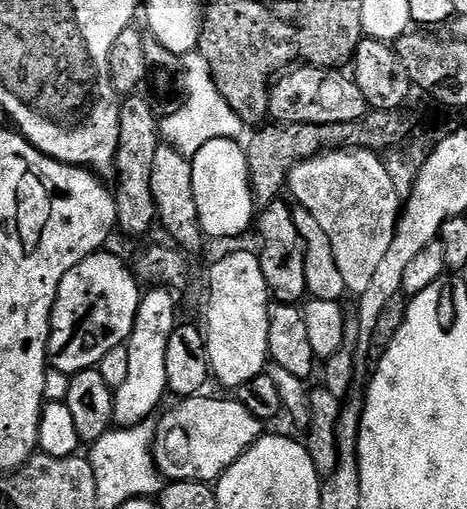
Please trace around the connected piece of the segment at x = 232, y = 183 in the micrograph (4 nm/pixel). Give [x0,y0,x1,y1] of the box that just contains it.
[190,139,258,239]

